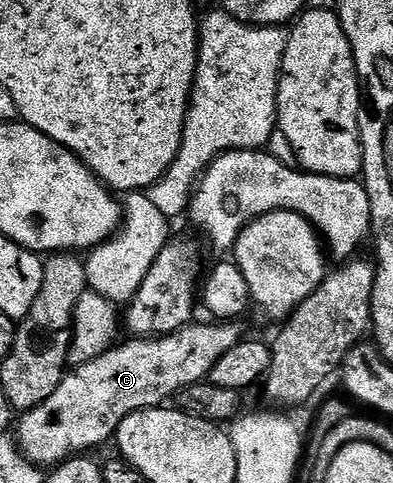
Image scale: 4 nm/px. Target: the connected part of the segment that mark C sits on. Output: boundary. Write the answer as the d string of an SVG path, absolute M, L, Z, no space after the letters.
M206 321L210 323L191 322L190 326L173 331L171 335L157 337L130 337L127 343L119 342L110 347L102 356L81 364L67 373L56 393L36 409L25 412L16 423L16 442L23 455L31 463L39 465L57 465L79 453L90 453L93 447L106 443L118 434L118 427L128 417L145 407L163 406L170 398L177 396L186 387L201 383L209 376L210 370L240 341L239 324L234 321Z

